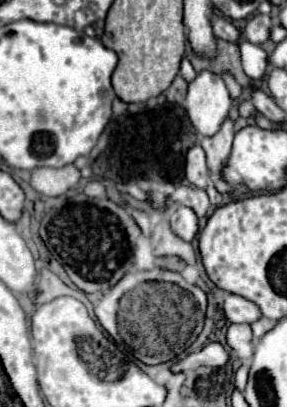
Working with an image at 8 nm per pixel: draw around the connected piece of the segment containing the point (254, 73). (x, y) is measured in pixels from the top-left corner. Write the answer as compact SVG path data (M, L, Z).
M248 41L240 43L240 53L242 53L242 67L244 73L252 79L258 81L264 77L266 65L268 65L268 55L264 53L264 49L260 45L252 45Z

